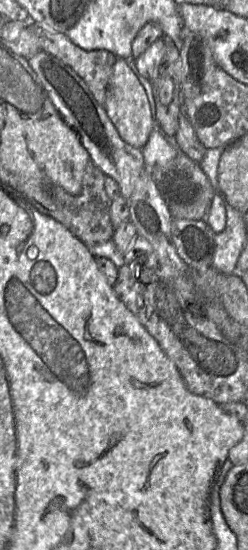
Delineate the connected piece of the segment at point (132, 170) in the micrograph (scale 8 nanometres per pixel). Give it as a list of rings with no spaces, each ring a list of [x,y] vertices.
[[[43,51],[28,59],[28,63],[43,83],[64,122],[78,134],[93,164],[106,177],[114,178],[120,186],[122,196],[129,199],[141,172],[145,169],[142,150],[122,139],[104,107],[98,103],[85,81],[71,67]]]

